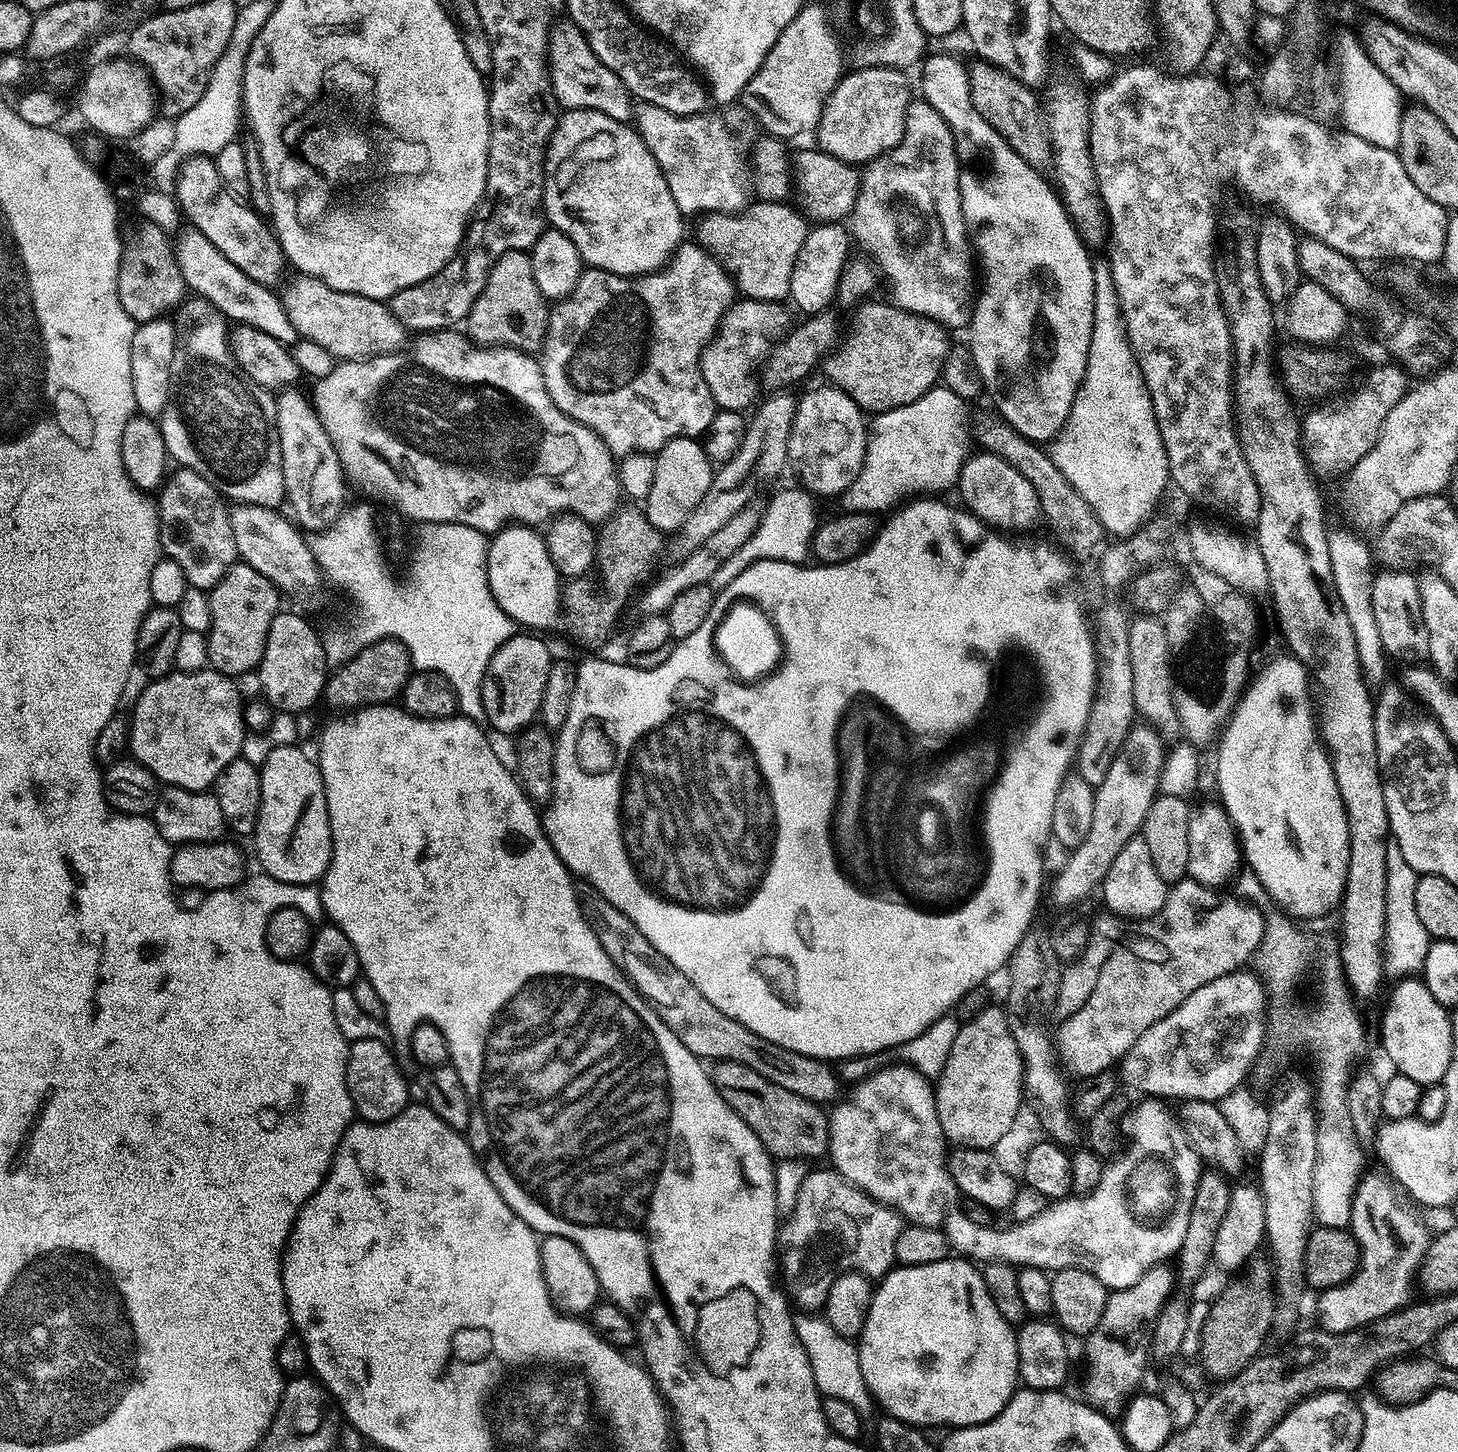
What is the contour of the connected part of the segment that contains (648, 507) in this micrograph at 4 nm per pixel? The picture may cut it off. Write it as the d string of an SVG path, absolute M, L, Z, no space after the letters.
M679 436L660 451L655 453L653 481L647 497L642 501L642 513L661 534L672 534L692 513L696 503L710 490L714 475L714 464L705 452L705 445L699 439L690 436Z

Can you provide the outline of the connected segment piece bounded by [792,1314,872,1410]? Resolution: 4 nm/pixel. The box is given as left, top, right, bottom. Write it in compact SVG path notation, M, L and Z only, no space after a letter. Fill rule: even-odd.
M800 1314L792 1321L796 1337L803 1349L807 1352L811 1374L814 1376L815 1386L820 1394L839 1398L849 1403L857 1410L871 1406L872 1399L868 1388L863 1385L861 1366L857 1358L857 1347L849 1337L838 1334L830 1322L820 1314ZM852 1344L852 1345L851 1345Z

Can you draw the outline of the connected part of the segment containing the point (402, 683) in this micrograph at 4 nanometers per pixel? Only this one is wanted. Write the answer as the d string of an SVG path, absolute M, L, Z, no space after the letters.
M373 640L365 644L350 659L343 661L336 673L327 677L323 699L332 704L344 706L363 706L365 704L386 704L395 701L401 695L414 669L408 651L398 640Z

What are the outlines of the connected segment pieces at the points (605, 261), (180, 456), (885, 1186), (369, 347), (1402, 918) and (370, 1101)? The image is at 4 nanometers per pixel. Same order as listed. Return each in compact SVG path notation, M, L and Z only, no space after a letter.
M570 108L563 115L555 121L544 149L542 207L547 223L574 242L588 268L601 268L619 276L643 276L663 267L685 236L678 202L674 202L654 154L633 127L598 110Z
M185 299L179 305L180 313L174 316L178 343L172 359L168 407L159 421L160 432L164 435L168 447L168 455L177 465L194 470L202 478L206 478L206 482L213 484L221 497L228 499L229 496L229 501L279 509L285 503L286 497L280 451L274 443L274 432L270 427L269 417L268 420L264 417L264 412L256 401L257 393L231 367L223 368L219 364L219 354L208 349L225 347L225 317L221 316L220 311L209 300L191 299Z
M904 1062L897 1063L877 1072L869 1071L864 1079L851 1085L845 1100L837 1099L831 1105L832 1112L830 1108L826 1120L826 1156L832 1159L831 1167L843 1180L850 1181L879 1204L885 1204L905 1221L917 1224L924 1220L924 1192L940 1192L940 1184L950 1176L944 1176L944 1171L949 1168L940 1168L940 1141L944 1139L944 1131L938 1122L933 1081Z
M293 275L293 280L279 293L286 318L294 326L297 337L318 342L337 361L363 360L370 356L383 356L405 343L406 329L390 314L383 300L366 298L342 290L334 290L313 276Z
M1396 841L1386 843L1387 852L1387 886L1384 891L1385 903L1385 933L1384 933L1384 968L1389 976L1402 978L1415 975L1424 966L1431 937L1422 922L1418 919L1417 910L1414 909L1414 886L1417 885L1419 875L1402 857Z
M384 1040L351 1041L346 1062L346 1086L355 1115L361 1121L381 1124L404 1111L410 1103L408 1084Z

